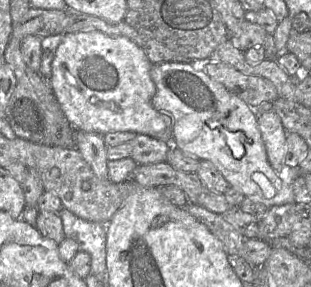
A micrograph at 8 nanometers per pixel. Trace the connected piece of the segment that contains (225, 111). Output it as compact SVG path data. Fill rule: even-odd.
M191 63L154 64L150 75L156 86L156 93L152 98L153 107L159 112L167 112L172 118L172 146L198 160L210 161L230 186L238 189L245 197L261 202L268 208L294 202L294 194L288 180L289 172L285 170L284 176L278 175L268 161L254 109L230 93L222 84L211 79L205 71L196 70Z

